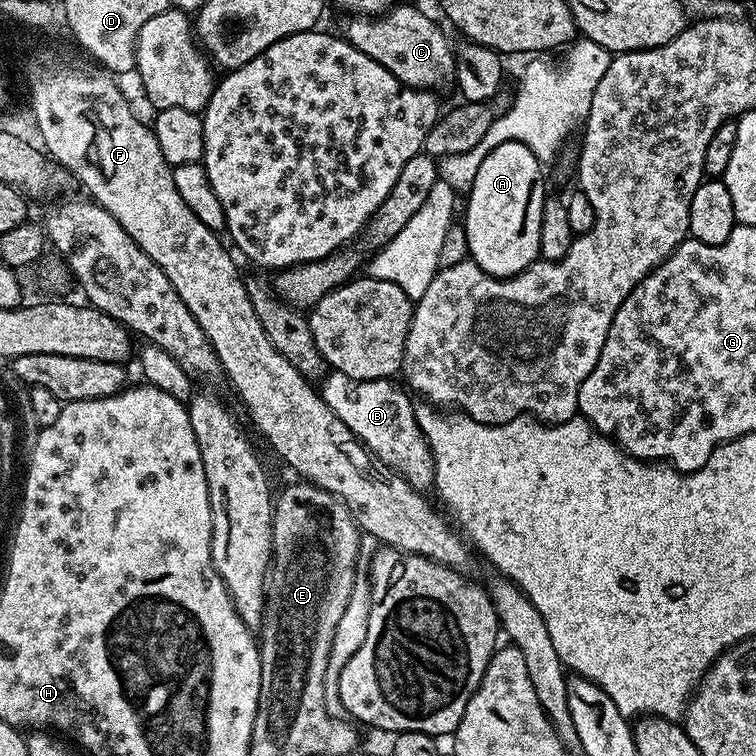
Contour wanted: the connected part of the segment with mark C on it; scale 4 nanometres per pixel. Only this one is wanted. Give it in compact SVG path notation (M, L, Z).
M400 4L388 9L383 14L356 14L351 17L349 24L342 29L343 35L356 47L362 50L374 62L386 66L398 82L402 82L406 88L426 88L429 90L440 90L443 84L451 85L456 79L457 53L454 51L454 44L448 41L448 36L423 12L412 4Z

